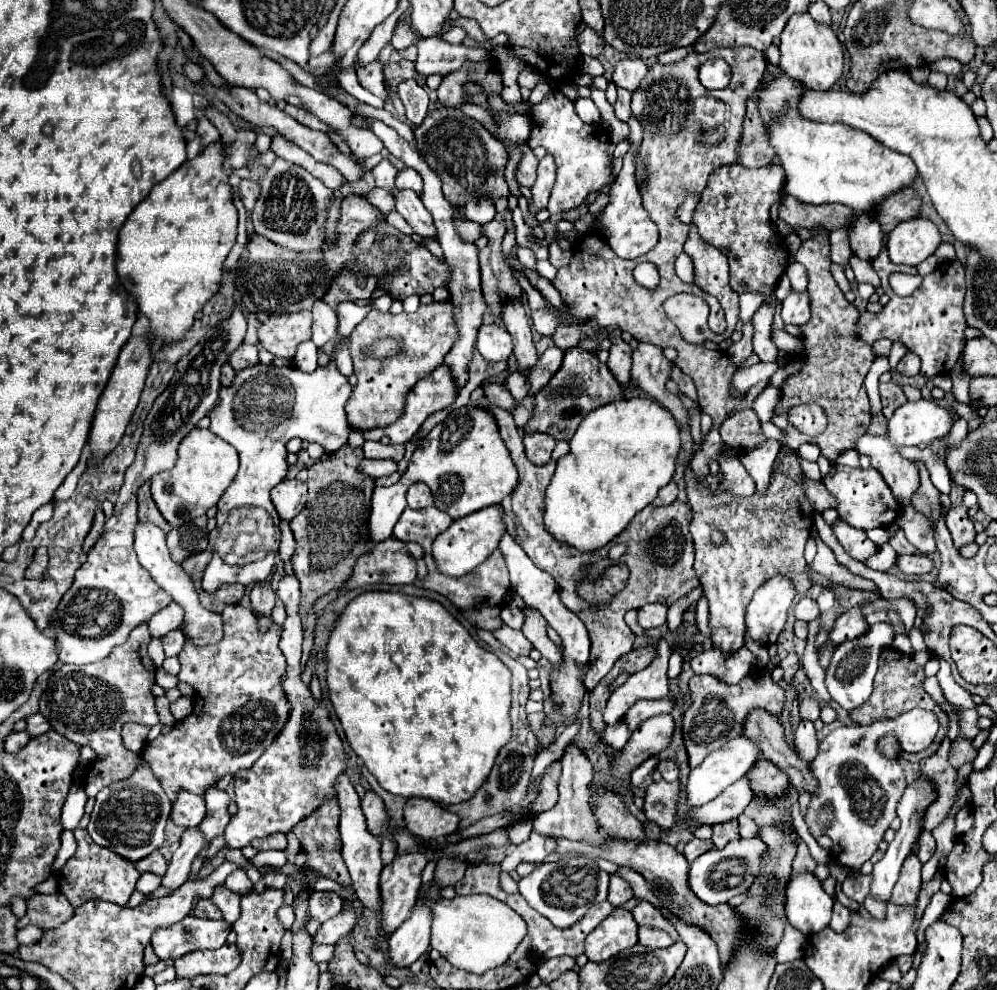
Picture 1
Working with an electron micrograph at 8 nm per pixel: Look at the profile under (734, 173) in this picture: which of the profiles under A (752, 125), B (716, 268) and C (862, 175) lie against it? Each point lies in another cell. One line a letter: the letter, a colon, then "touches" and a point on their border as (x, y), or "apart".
A: touches (756, 167)
B: touches (704, 240)
C: touches (784, 173)

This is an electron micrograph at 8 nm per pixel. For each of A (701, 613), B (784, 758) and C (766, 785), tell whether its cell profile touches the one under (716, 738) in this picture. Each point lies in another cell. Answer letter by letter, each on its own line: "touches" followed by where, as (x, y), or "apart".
A: apart
B: touches (757, 708)
C: apart

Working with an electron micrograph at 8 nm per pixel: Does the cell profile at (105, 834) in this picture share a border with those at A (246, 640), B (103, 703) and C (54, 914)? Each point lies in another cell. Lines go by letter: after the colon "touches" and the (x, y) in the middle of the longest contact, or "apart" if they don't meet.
A: touches (157, 779)
B: touches (118, 781)
C: apart

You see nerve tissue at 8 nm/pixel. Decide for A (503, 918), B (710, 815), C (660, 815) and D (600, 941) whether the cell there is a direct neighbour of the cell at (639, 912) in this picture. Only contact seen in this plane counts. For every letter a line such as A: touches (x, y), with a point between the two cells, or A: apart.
A: apart
B: apart
C: apart
D: touches (634, 919)

